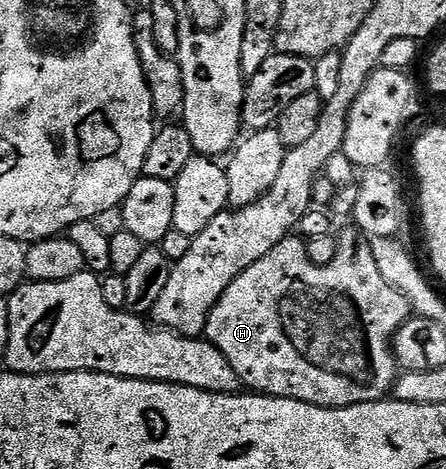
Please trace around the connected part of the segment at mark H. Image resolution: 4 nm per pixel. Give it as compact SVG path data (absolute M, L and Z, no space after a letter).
M349 228L338 234L338 253L336 259L328 266L319 266L310 260L303 237L289 236L281 240L275 248L266 252L266 256L262 256L262 260L258 260L258 264L250 264L250 268L246 268L246 272L242 272L242 276L235 278L230 284L230 288L226 288L226 292L222 292L218 304L214 304L214 308L210 312L204 334L207 341L216 346L218 352L222 352L222 356L226 356L226 360L230 360L230 368L234 368L241 383L249 391L274 398L293 398L315 406L357 406L367 402L378 402L391 395L392 385L396 383L398 377L398 363L396 354L392 351L392 339L409 317L408 297L393 288L384 279L382 272L378 272L378 264L372 255L371 241L355 229Z

